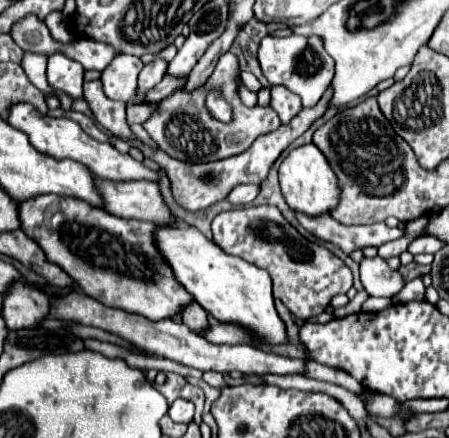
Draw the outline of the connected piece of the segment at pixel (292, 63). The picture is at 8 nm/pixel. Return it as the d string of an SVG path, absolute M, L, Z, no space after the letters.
M297 34L285 38L265 36L257 50L257 58L269 84L273 86L283 84L303 100L303 106L315 106L335 74L333 58L327 54L321 38L317 36L297 36Z

